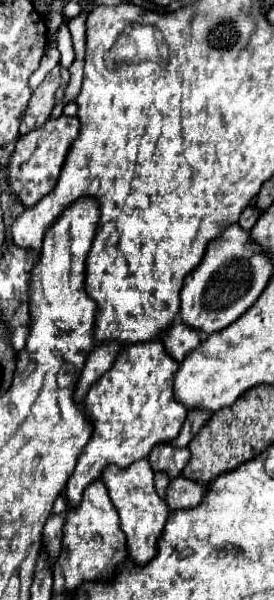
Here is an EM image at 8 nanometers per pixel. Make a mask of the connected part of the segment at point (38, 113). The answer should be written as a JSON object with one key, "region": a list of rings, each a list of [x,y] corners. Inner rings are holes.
{"region":[[[57,64],[41,82],[41,86],[33,92],[29,106],[23,114],[23,126],[19,128],[19,134],[27,134],[39,126],[45,124],[47,116],[53,110],[53,100],[55,100],[55,92],[61,86],[61,64]]]}

